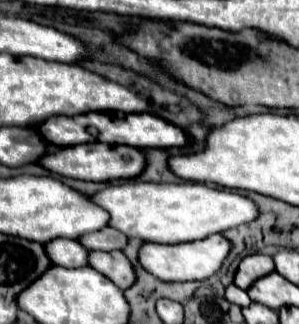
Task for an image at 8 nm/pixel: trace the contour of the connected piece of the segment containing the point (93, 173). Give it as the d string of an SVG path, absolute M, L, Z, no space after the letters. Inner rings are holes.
M94 142L59 148L55 150L55 154L51 154L51 158L43 158L43 162L37 162L37 164L65 178L87 180L87 182L109 182L109 180L119 180L119 178L135 178L137 174L143 172L145 158L141 150L131 148L131 146L114 146Z

